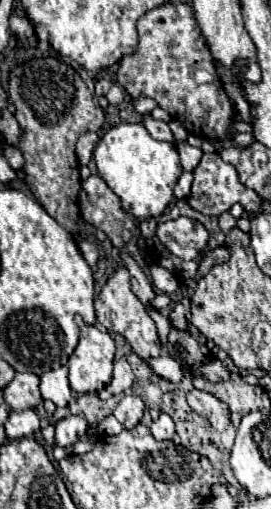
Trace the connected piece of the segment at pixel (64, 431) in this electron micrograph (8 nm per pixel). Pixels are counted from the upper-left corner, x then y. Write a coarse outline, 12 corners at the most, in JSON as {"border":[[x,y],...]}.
{"border":[[84,417],[56,423],[54,445],[70,447],[88,431]]}

